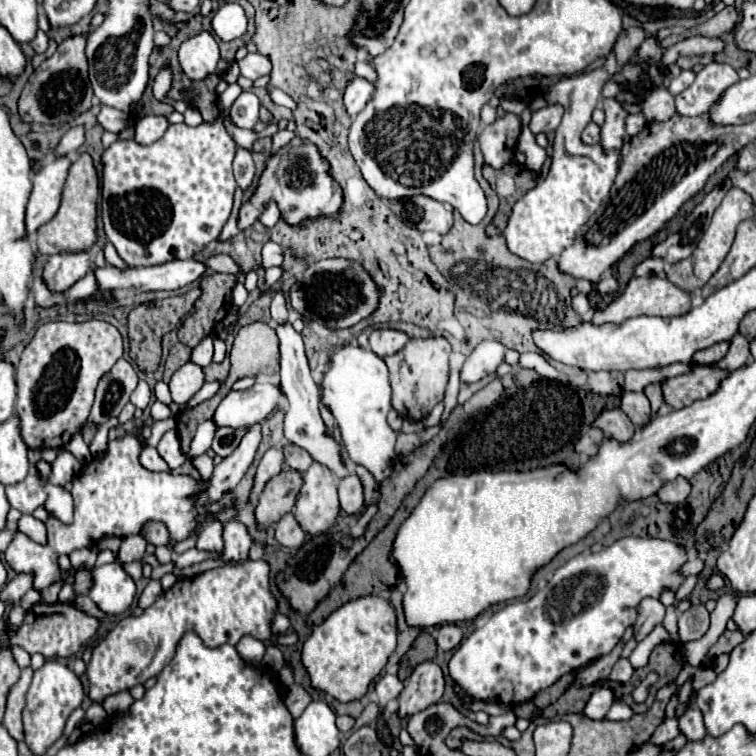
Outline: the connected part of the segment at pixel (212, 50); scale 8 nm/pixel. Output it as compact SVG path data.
M202 31L180 46L180 66L190 80L202 80L215 72L218 64L218 44L212 33Z

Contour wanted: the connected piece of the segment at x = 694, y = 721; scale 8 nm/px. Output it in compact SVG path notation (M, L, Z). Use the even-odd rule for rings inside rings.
M690 706L690 708L678 718L678 724L680 724L680 732L682 732L688 740L702 740L702 738L706 736L704 718L702 718L700 708L696 708L696 706Z

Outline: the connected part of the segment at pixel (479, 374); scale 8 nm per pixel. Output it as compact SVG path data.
M496 340L480 342L474 348L474 352L468 356L468 360L464 362L460 380L466 384L484 380L492 372L496 372L496 368L504 362L504 352L506 352L506 348Z

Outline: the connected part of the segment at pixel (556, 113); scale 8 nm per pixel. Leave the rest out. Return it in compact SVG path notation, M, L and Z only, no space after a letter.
M550 104L546 108L540 108L538 112L532 114L532 120L530 120L530 130L532 134L546 134L546 132L552 132L560 126L560 118L564 114L564 108L560 104Z

